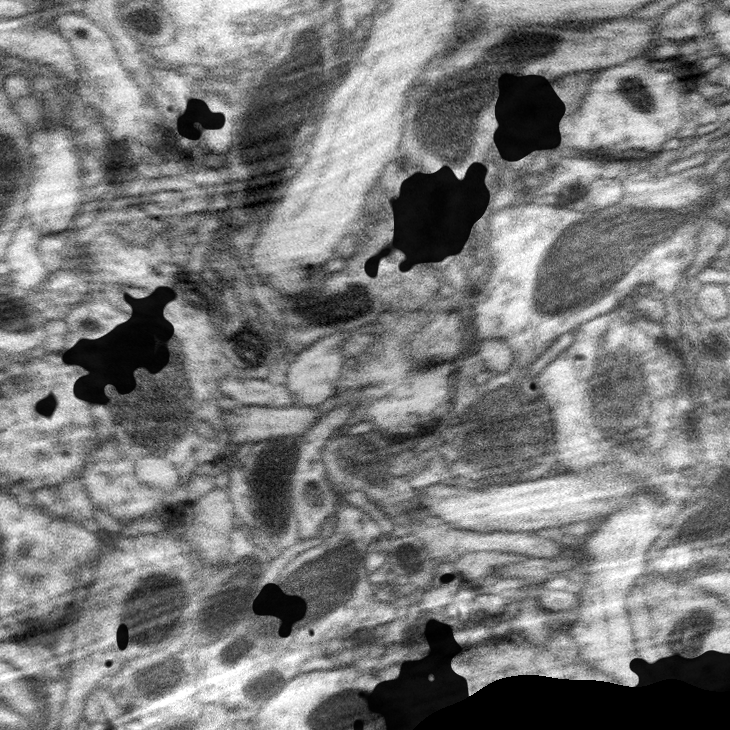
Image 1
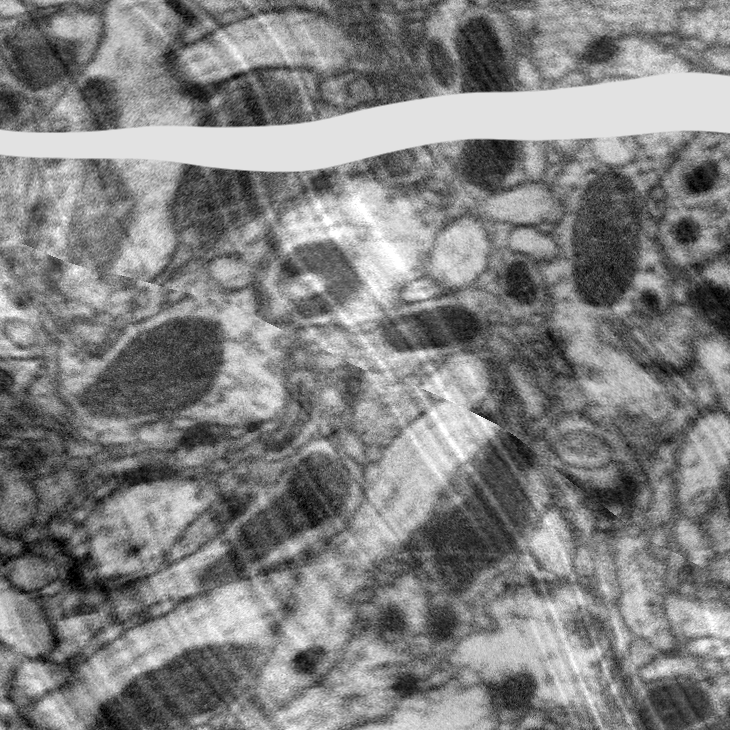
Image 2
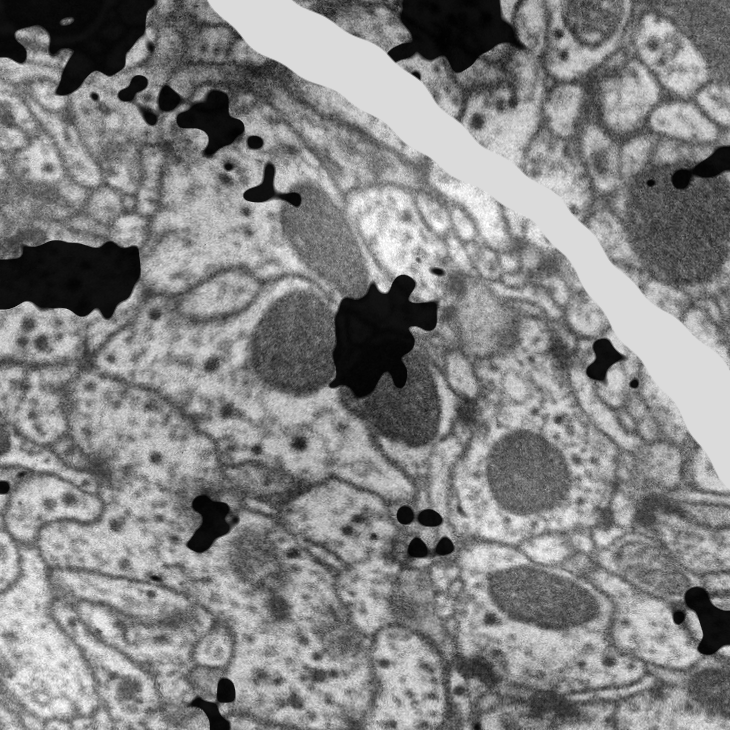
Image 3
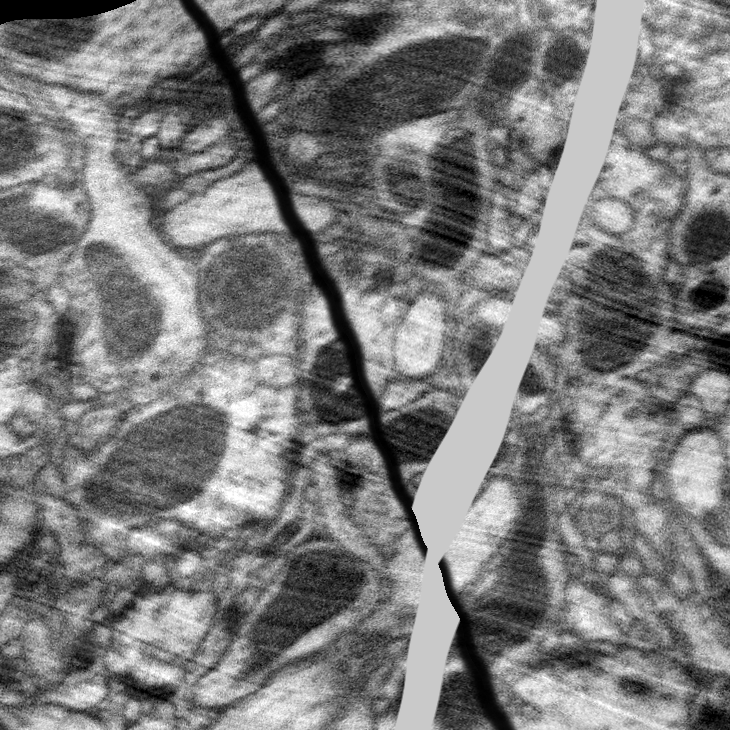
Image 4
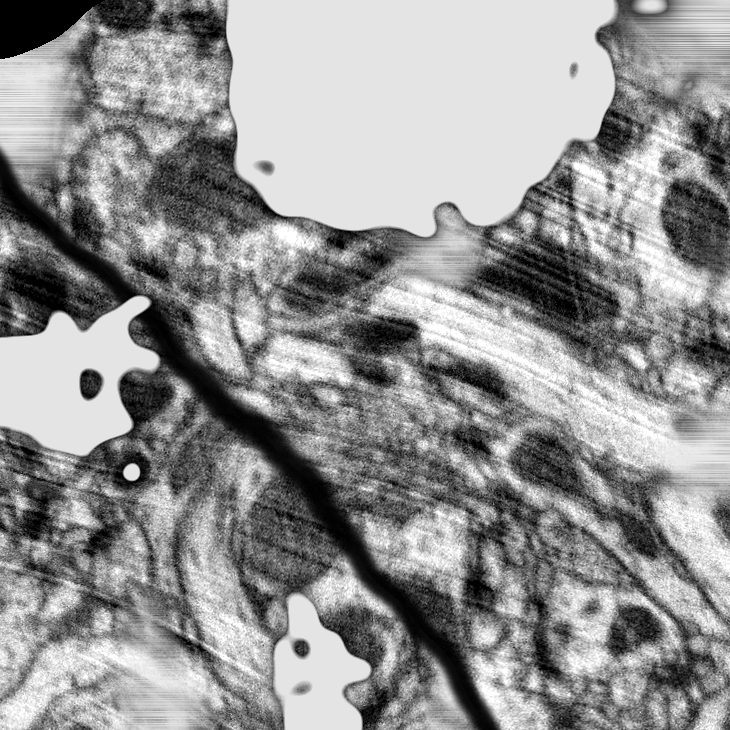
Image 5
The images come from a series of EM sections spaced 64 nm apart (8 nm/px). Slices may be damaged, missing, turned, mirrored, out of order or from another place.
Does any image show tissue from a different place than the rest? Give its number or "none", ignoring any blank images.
3

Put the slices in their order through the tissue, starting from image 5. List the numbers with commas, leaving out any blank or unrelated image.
5, 1, 2, 4

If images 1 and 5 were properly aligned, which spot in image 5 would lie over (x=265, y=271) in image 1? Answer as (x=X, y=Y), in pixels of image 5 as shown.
(x=396, y=292)

